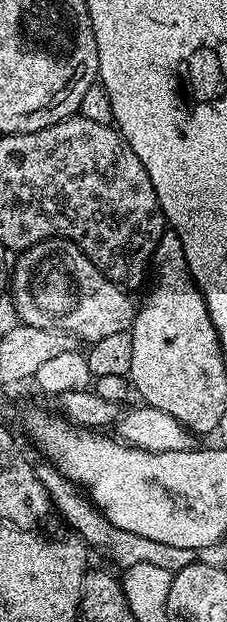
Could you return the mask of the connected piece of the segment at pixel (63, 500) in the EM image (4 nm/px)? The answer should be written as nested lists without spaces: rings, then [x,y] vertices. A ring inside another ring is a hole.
[[[49,462],[41,463],[40,465],[37,463],[34,469],[39,482],[46,488],[47,494],[52,499],[53,509],[57,515],[60,514],[63,520],[75,529],[73,531],[83,539],[86,546],[94,550],[95,548],[104,550],[111,560],[120,566],[119,569],[125,570],[136,564],[150,563],[176,573],[198,560],[198,552],[194,549],[171,547],[170,544],[159,543],[158,540],[147,539],[144,536],[135,535],[134,532],[114,527],[89,501],[87,495],[82,493],[80,487],[74,485],[56,465]]]

